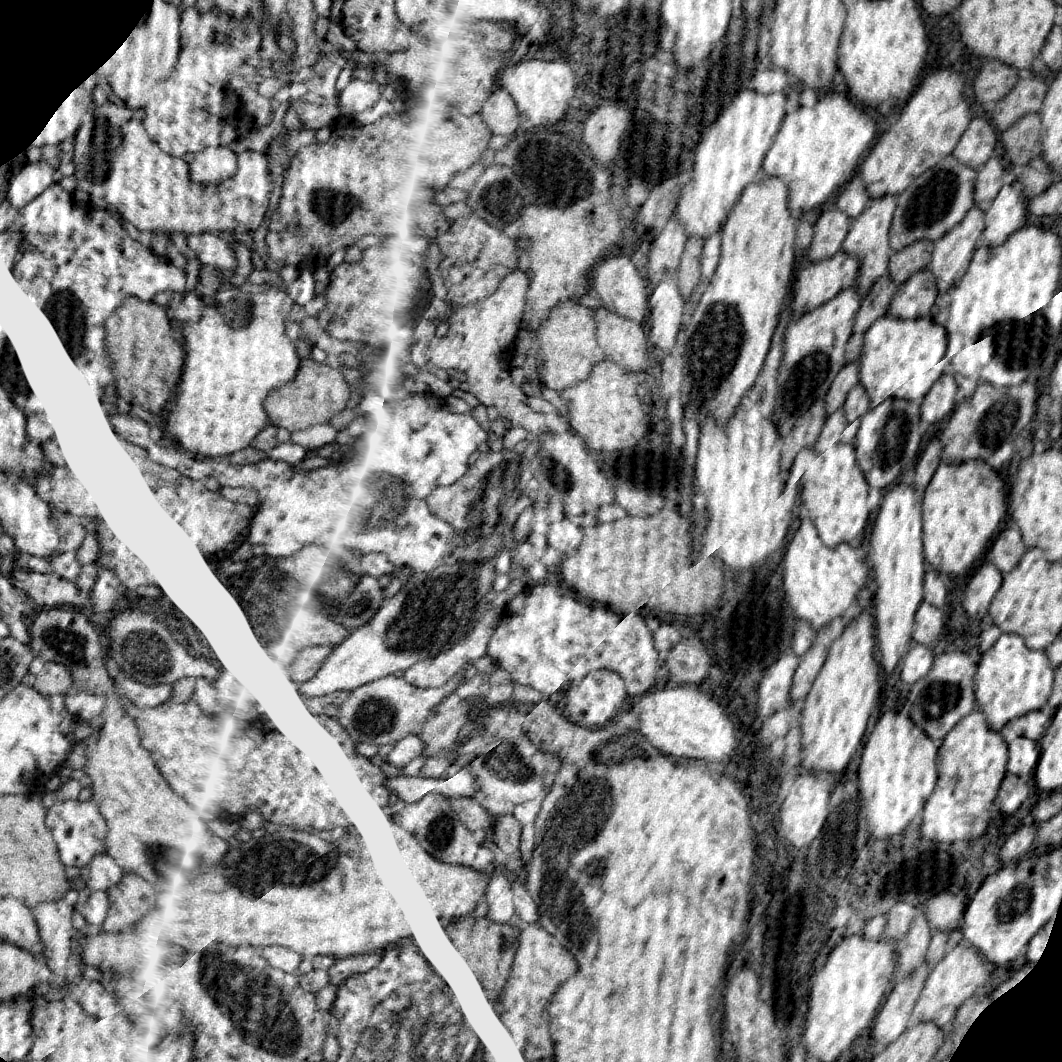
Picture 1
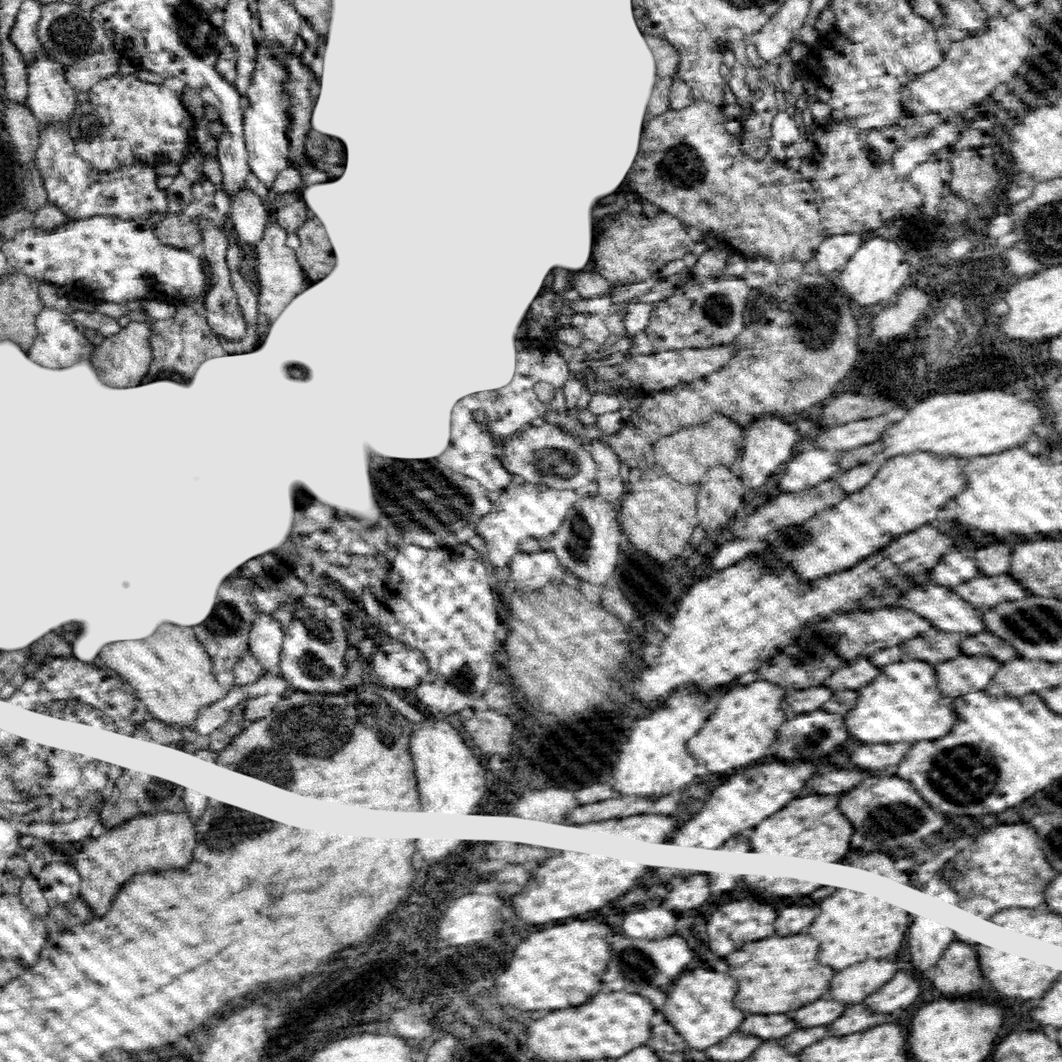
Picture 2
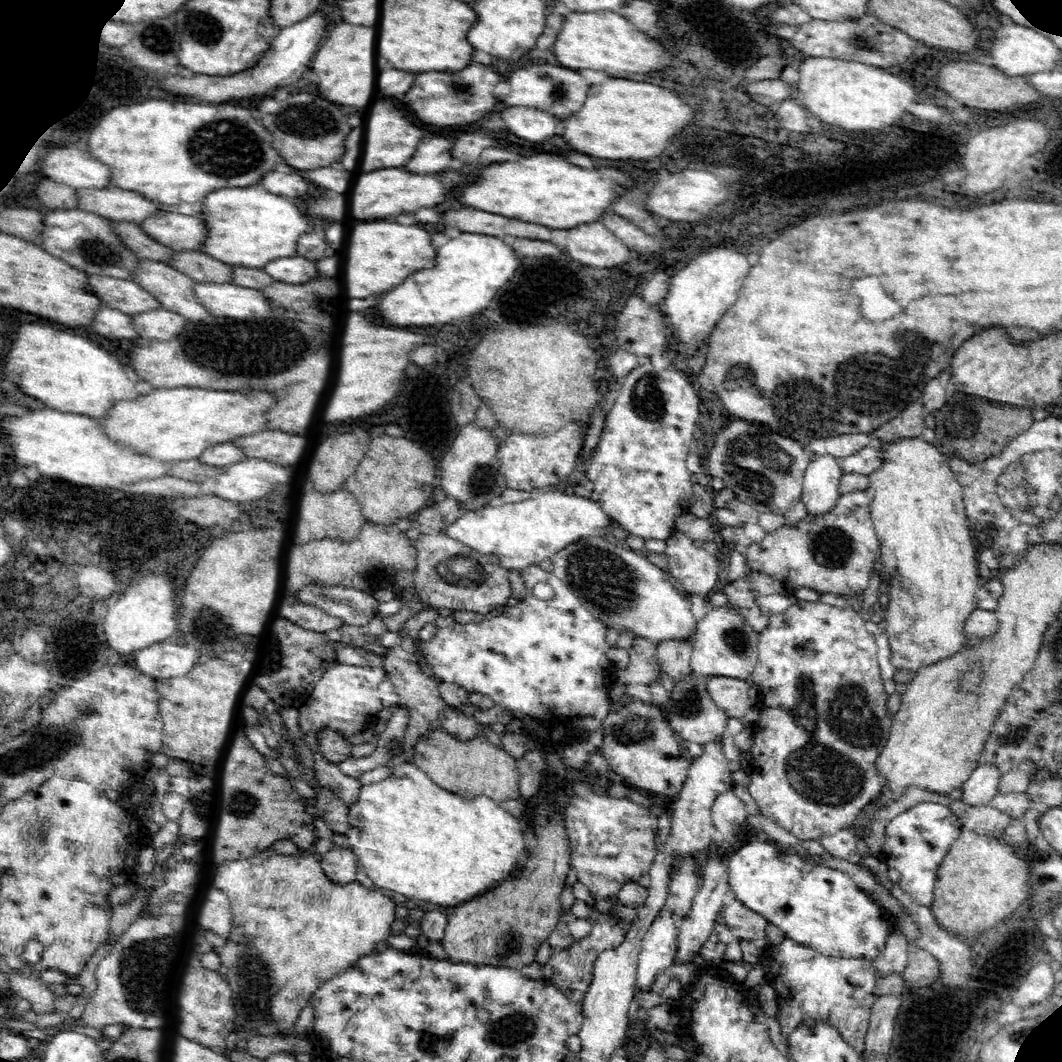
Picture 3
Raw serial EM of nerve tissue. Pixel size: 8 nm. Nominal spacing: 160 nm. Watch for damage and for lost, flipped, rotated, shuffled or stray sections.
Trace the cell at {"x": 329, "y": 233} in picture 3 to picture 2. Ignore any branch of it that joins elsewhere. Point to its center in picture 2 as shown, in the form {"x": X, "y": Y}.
{"x": 811, "y": 737}

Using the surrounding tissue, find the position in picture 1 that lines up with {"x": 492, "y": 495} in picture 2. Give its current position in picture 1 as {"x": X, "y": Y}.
{"x": 500, "y": 536}

